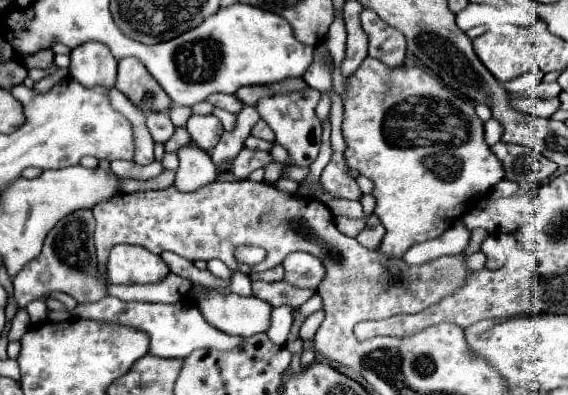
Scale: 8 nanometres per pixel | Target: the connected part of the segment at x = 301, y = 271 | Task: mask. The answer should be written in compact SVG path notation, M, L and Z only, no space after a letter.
M293 252L283 262L285 280L297 288L317 290L325 278L325 266L321 260L307 252Z

